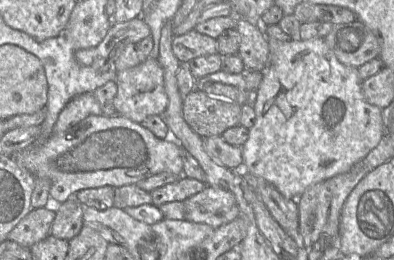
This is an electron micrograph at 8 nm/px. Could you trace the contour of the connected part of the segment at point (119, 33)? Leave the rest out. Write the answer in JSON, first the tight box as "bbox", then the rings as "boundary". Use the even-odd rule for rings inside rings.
{"bbox":[91,16,151,72],"boundary":[[[141,16],[122,23],[112,23],[96,47],[96,57],[91,66],[100,72],[114,69],[115,60],[126,45],[136,44],[148,36],[151,36],[151,30]]]}

